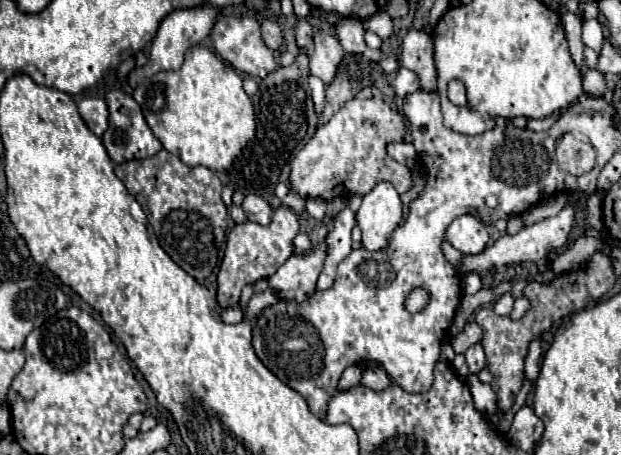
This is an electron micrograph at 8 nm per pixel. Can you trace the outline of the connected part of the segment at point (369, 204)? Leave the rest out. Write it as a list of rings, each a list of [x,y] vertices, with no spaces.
[[[380,181],[370,193],[366,193],[356,219],[362,229],[362,245],[368,251],[384,249],[388,245],[388,235],[402,221],[402,201],[394,185]]]

